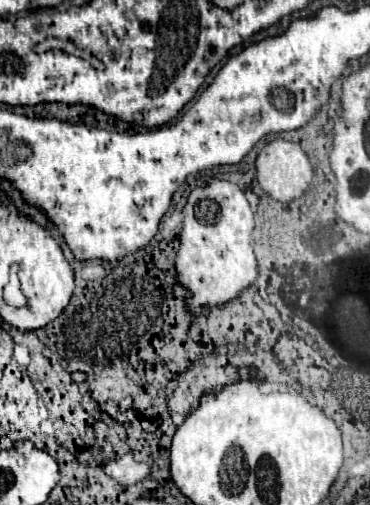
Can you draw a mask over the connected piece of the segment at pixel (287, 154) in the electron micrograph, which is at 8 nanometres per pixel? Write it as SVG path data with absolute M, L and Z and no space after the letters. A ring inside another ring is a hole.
M278 138L278 140L268 142L258 152L258 156L256 156L256 178L258 178L260 188L268 196L272 196L274 200L280 200L280 202L290 202L290 200L296 200L298 196L302 196L304 190L308 188L308 184L312 180L312 164L298 144Z

